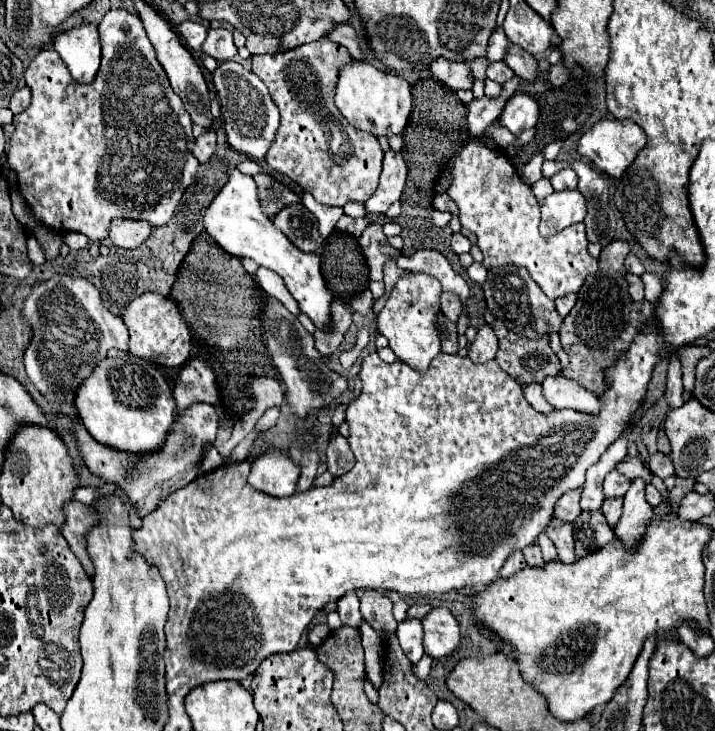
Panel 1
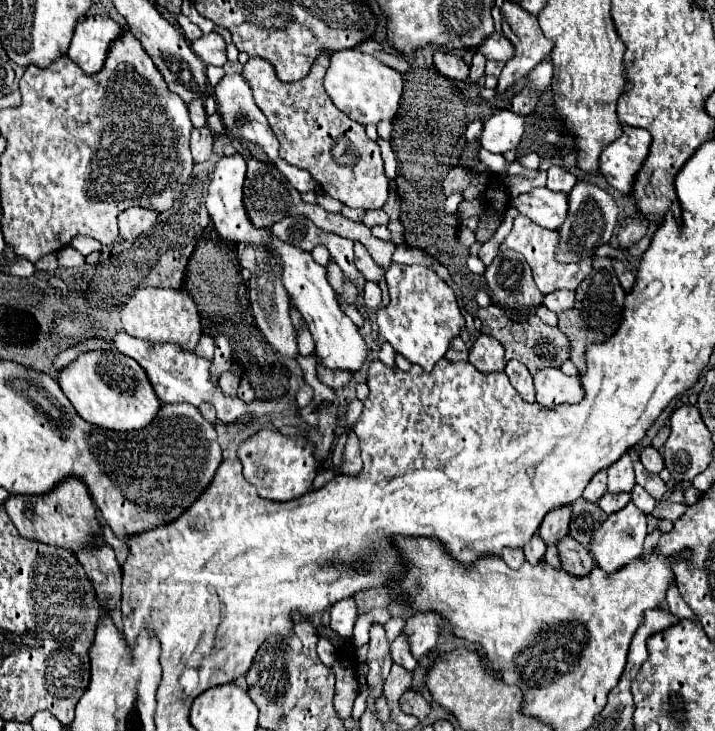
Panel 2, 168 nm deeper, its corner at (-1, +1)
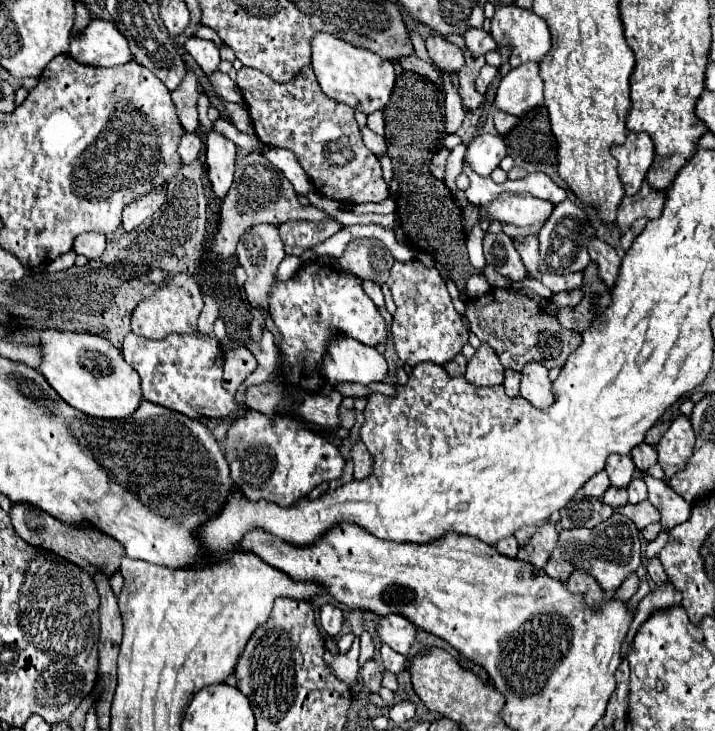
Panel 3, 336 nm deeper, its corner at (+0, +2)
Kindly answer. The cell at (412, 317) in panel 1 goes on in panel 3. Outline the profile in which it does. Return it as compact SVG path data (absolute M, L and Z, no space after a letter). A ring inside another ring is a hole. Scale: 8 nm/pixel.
M420 261L410 263L394 263L388 287L392 291L392 299L396 303L396 313L390 325L390 335L396 347L398 357L406 365L416 365L422 361L430 361L436 365L444 365L454 355L462 351L468 343L468 329L454 309L452 299L446 289L446 281L438 273L438 269L428 269Z

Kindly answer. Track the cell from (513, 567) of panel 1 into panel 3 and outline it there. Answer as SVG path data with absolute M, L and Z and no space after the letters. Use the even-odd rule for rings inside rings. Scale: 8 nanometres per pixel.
M506 537L506 539L500 539L500 541L496 543L496 549L498 549L502 555L506 555L506 557L516 557L516 553L518 553L518 543L516 543L514 537Z

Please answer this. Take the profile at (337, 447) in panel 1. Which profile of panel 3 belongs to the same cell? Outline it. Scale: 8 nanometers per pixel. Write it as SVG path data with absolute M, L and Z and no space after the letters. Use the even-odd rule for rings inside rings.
M356 441L352 447L352 461L354 461L354 479L364 479L370 475L372 469L372 459L368 449L362 445L362 441Z

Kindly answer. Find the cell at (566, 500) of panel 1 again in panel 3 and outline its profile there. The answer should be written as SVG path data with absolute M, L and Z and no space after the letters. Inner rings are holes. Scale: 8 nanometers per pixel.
M548 521L536 529L532 539L526 543L526 547L522 547L518 551L516 557L522 561L528 561L540 569L550 559L550 553L556 547L556 541L558 541L558 523Z

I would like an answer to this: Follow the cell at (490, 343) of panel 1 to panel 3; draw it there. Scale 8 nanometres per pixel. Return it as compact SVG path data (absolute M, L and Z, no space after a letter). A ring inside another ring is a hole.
M480 343L474 357L468 361L468 369L464 377L478 387L500 385L504 383L504 367L500 365L496 351L490 345Z

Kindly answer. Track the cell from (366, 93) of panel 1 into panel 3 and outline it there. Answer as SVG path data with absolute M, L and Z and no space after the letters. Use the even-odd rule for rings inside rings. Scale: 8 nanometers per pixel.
M318 33L312 41L312 67L322 91L328 97L346 103L354 111L362 111L366 115L382 111L388 105L396 81L394 65L390 61L328 33Z

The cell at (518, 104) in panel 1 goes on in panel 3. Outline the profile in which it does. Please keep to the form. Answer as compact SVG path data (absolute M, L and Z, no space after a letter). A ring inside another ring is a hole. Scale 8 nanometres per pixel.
M492 133L492 135L480 135L468 145L466 161L478 175L490 177L490 173L498 167L498 163L506 155L508 155L506 139L500 133Z

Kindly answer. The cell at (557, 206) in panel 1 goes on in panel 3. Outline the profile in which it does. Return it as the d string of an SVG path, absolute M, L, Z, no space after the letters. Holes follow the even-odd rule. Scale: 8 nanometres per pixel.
M500 193L490 205L482 207L480 221L484 217L492 217L492 219L498 219L498 221L504 221L504 223L512 223L512 225L518 225L518 227L528 227L528 225L534 225L534 223L548 221L548 217L552 215L552 209L554 209L554 205L550 201L532 197L530 193Z

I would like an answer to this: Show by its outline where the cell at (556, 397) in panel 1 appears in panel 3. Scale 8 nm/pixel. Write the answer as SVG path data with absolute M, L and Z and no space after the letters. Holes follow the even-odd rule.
M530 363L522 369L520 395L538 409L548 409L554 403L552 381L550 381L548 369L544 365Z

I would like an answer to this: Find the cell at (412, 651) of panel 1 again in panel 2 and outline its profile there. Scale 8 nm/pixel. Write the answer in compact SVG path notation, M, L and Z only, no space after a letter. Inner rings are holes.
M397 636L393 642L391 642L391 658L395 664L403 666L405 670L415 670L417 666L417 660L413 660L413 656L409 654L409 644L405 642L405 636Z

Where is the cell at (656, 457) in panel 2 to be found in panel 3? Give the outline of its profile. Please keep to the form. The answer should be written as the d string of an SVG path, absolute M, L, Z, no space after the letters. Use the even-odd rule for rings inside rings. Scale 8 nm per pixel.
M640 443L640 445L636 445L636 447L632 449L630 455L632 455L632 459L634 459L634 463L636 463L636 467L638 467L640 471L646 471L646 469L650 469L652 465L658 463L656 449L650 447L648 443Z

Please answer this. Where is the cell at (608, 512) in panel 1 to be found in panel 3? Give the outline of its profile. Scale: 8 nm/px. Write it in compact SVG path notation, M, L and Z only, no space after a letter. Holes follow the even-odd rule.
M608 487L602 499L604 499L604 503L610 505L612 509L618 509L618 507L622 507L622 505L628 503L628 493L626 493L624 487Z

